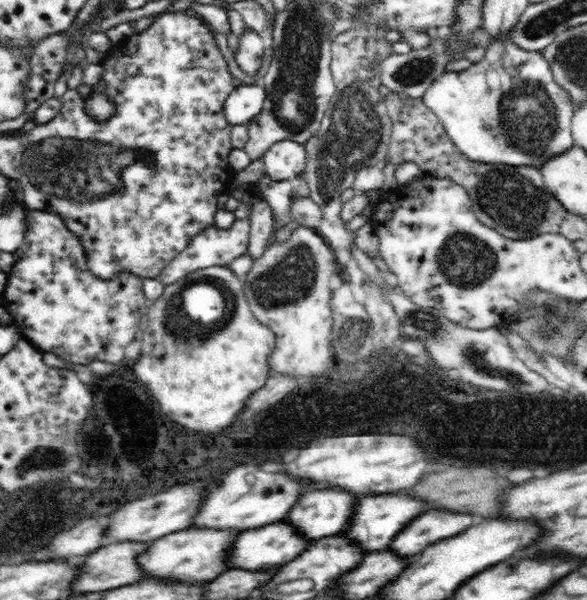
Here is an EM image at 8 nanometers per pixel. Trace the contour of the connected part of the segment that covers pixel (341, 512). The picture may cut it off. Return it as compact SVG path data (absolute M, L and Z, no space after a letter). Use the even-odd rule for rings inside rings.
M333 487L305 492L301 494L301 498L297 498L294 508L284 520L293 525L294 532L299 532L301 536L310 539L341 535L351 528L360 498L361 495L357 496L355 493L345 492L345 489Z

